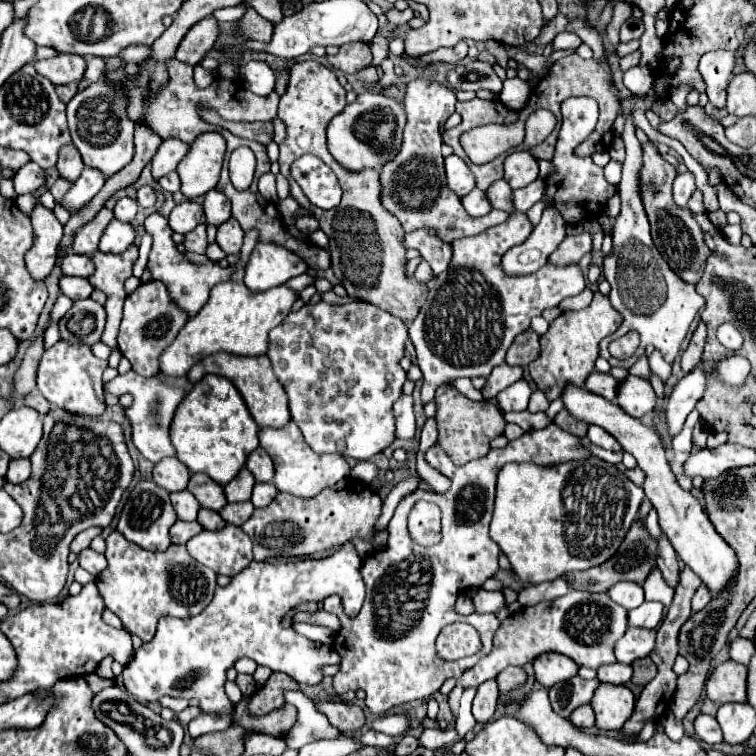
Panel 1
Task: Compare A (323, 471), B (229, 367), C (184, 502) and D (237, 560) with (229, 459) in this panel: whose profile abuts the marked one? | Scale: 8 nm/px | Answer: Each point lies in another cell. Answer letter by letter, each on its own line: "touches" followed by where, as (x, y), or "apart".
A: touches (258, 436)
B: touches (237, 391)
C: apart
D: apart

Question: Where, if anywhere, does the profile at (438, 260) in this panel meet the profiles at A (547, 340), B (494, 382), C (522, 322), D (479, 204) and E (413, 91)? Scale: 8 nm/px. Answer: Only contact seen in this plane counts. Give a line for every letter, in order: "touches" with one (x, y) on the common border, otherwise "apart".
A: apart
B: apart
C: touches (448, 263)
D: apart
E: touches (432, 232)

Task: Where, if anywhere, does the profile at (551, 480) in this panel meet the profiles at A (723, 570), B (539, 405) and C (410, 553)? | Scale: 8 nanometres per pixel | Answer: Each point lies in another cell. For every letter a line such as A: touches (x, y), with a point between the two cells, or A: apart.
A: touches (643, 492)
B: apart
C: touches (496, 485)

